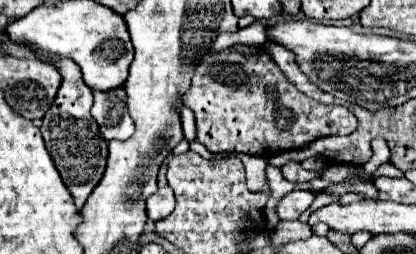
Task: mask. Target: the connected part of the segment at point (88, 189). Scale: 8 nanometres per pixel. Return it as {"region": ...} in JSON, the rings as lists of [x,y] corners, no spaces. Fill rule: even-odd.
{"region":[[[29,48],[29,50],[39,54],[43,60],[55,62],[57,70],[63,76],[59,94],[57,94],[53,106],[49,108],[49,112],[43,116],[41,134],[43,134],[45,146],[55,162],[55,168],[59,170],[67,190],[71,192],[71,196],[75,200],[77,210],[81,210],[85,206],[89,194],[95,190],[95,186],[103,178],[103,172],[107,166],[107,140],[101,136],[97,122],[89,114],[91,104],[93,104],[93,90],[83,82],[81,70],[75,68],[75,64],[71,60],[61,60],[61,58],[49,56],[37,48]]]}

